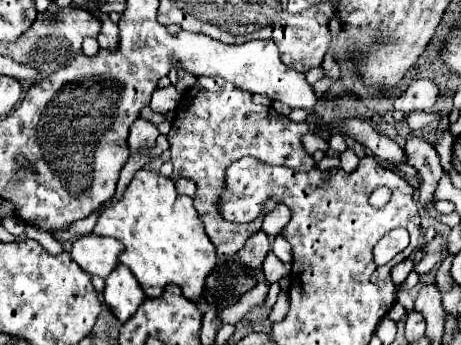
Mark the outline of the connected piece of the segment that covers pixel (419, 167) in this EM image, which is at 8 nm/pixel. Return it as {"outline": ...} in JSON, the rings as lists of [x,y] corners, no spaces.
{"outline":[[[414,133],[406,139],[404,151],[408,157],[408,165],[412,165],[420,175],[420,205],[428,209],[428,205],[436,201],[434,191],[444,171],[440,165],[440,157],[432,143],[428,143],[424,137],[418,137]]]}

